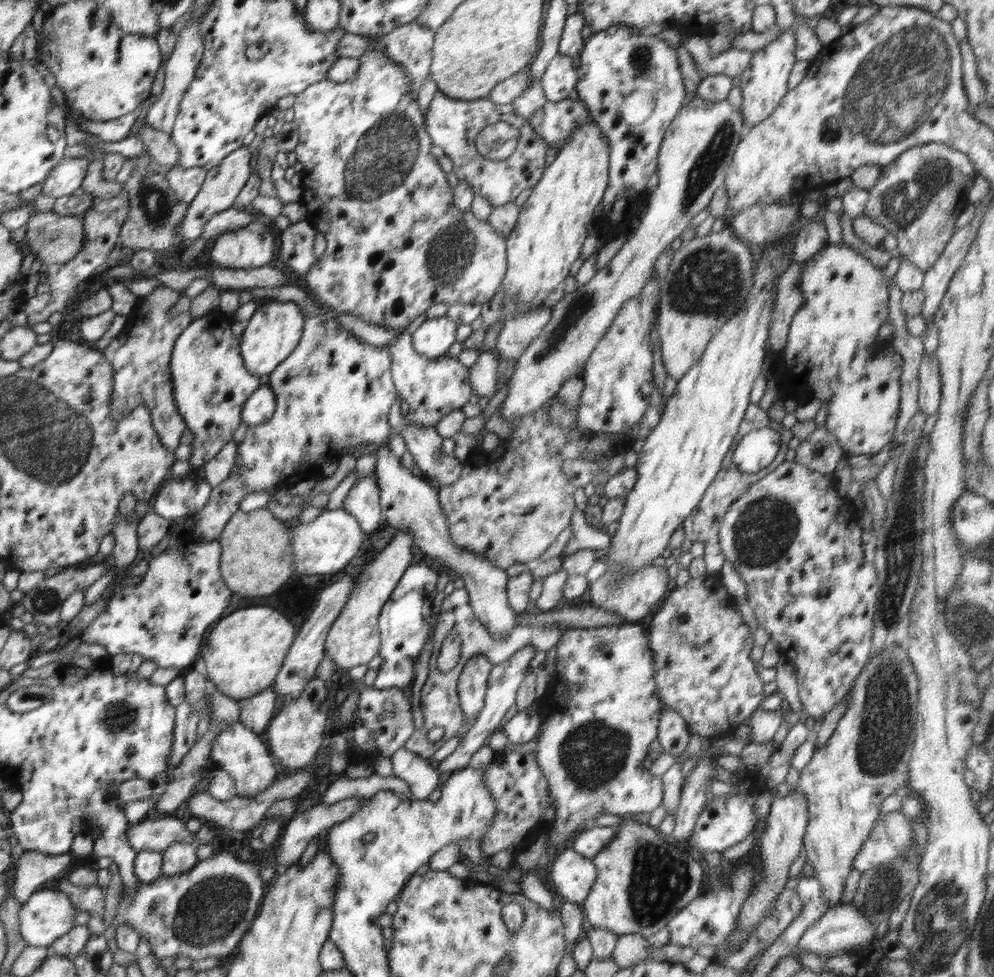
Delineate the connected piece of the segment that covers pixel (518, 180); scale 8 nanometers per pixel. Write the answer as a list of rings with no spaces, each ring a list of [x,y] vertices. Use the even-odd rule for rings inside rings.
[[[437,91],[428,106],[425,129],[436,151],[441,151],[454,163],[453,172],[459,183],[472,187],[475,196],[483,196],[493,208],[514,202],[526,188],[534,188],[546,169],[546,151],[539,134],[536,134],[527,120],[514,112],[512,104],[492,104],[488,99],[460,101],[450,99]],[[496,122],[507,122],[520,131],[518,146],[504,160],[490,160],[483,157],[476,148],[475,136],[485,127]]]

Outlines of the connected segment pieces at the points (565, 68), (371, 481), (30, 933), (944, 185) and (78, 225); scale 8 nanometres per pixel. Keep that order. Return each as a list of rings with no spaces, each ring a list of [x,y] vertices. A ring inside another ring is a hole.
[[[558,54],[548,64],[544,76],[542,76],[541,85],[549,103],[567,99],[578,84],[580,74],[578,69],[574,68],[573,60],[574,57]]]
[[[376,473],[357,479],[343,501],[342,509],[356,518],[364,533],[374,532],[384,520],[379,503],[380,489]]]
[[[37,890],[21,905],[19,912],[19,929],[27,946],[50,946],[57,938],[70,932],[74,924],[77,908],[69,896],[57,890]]]
[[[933,142],[909,148],[892,163],[881,168],[878,182],[868,190],[868,200],[863,214],[896,237],[901,257],[926,272],[950,240],[954,223],[962,214],[962,210],[968,206],[968,193],[972,190],[974,178],[978,175],[968,155],[947,144]]]
[[[32,211],[26,225],[26,246],[42,263],[68,262],[82,248],[86,235],[84,219],[59,216],[54,211]]]

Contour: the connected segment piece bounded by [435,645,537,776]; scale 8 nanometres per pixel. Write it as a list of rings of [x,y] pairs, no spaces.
[[[526,645],[520,648],[518,652],[514,653],[509,660],[506,660],[506,662],[493,666],[493,670],[488,677],[485,703],[482,710],[479,712],[479,717],[476,719],[473,726],[467,731],[466,735],[461,738],[462,741],[458,744],[455,751],[447,758],[440,761],[440,765],[435,768],[439,776],[440,774],[444,774],[444,772],[449,772],[447,774],[450,774],[454,771],[468,767],[468,762],[470,762],[472,754],[477,750],[480,750],[482,746],[486,745],[489,736],[492,736],[496,730],[499,730],[502,717],[508,712],[508,710],[510,710],[510,706],[515,704],[518,687],[522,680],[524,680],[526,669],[530,666],[530,662],[535,657],[536,653],[536,647]]]

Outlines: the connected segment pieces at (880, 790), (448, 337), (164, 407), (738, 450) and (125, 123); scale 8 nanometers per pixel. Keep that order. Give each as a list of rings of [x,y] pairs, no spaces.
[[[887,642],[884,650],[864,665],[847,692],[849,705],[832,736],[822,748],[815,751],[810,762],[801,770],[796,785],[791,786],[784,782],[769,790],[774,798],[786,797],[794,791],[806,797],[809,821],[803,836],[803,848],[807,863],[813,866],[813,876],[822,883],[823,897],[829,908],[842,903],[840,900],[844,884],[852,872],[854,857],[861,851],[874,825],[878,823],[882,802],[894,790],[905,786],[909,779],[907,764],[916,738],[918,677],[906,654],[906,644],[902,645],[888,646]]]
[[[446,316],[423,322],[411,336],[413,349],[428,358],[446,356],[448,348],[456,342],[457,324]]]
[[[166,286],[157,287],[146,297],[138,297],[137,303],[128,316],[125,327],[118,336],[104,349],[104,355],[108,360],[114,360],[114,416],[118,420],[126,416],[134,416],[134,408],[142,408],[142,404],[149,407],[151,427],[158,433],[162,446],[168,450],[175,451],[180,437],[186,432],[187,428],[184,419],[179,416],[173,399],[173,386],[170,374],[170,359],[176,339],[179,334],[194,320],[192,308],[186,313],[180,313],[176,317],[168,317],[168,309],[180,298],[178,291]]]
[[[758,428],[743,436],[733,450],[733,468],[754,474],[766,468],[776,456],[781,445],[781,434],[772,428]]]
[[[150,95],[150,100],[146,100],[146,104],[142,104],[142,108],[138,108],[138,112],[130,112],[130,116],[121,116],[118,119],[106,122],[92,122],[85,118],[80,119],[79,129],[91,134],[96,134],[104,142],[117,142],[128,136],[132,125],[137,120],[140,113],[157,102],[155,96]]]

